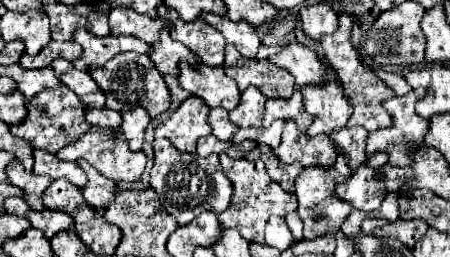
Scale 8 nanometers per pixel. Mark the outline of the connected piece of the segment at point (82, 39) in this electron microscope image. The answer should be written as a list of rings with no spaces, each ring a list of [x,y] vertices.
[[[75,30],[73,40],[83,48],[83,54],[73,60],[73,66],[77,70],[87,70],[87,72],[97,66],[103,66],[109,58],[113,58],[119,52],[133,50],[133,52],[145,54],[151,50],[149,44],[145,44],[137,38],[129,38],[129,36],[97,38],[97,36],[89,34],[89,30]]]

